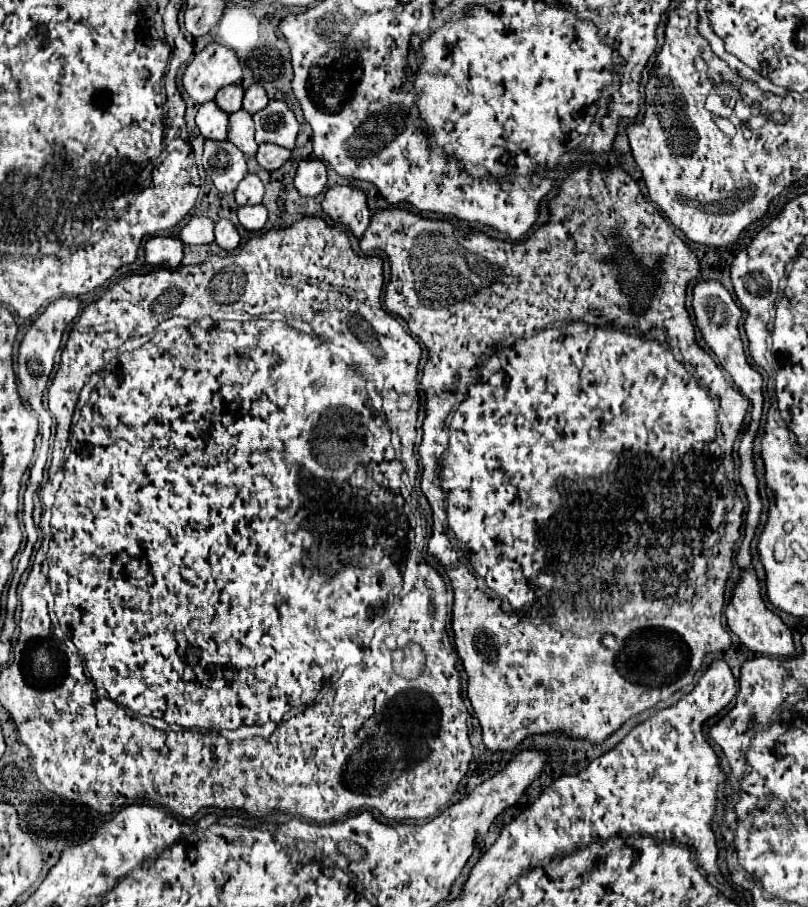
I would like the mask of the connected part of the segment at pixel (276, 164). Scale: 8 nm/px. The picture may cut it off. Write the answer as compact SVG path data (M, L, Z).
M260 144L258 146L258 152L256 152L256 160L258 164L268 170L268 172L274 172L278 170L288 158L290 158L290 150L282 148L282 146L274 146L274 144Z

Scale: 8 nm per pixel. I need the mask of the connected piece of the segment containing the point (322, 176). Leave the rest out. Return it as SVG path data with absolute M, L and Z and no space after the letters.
M302 160L294 176L294 186L300 192L300 196L320 196L326 188L326 166L318 160Z

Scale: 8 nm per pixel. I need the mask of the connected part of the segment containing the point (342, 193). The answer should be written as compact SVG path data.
M334 186L324 194L322 210L334 224L344 226L354 238L362 240L370 224L370 212L362 190L350 186Z

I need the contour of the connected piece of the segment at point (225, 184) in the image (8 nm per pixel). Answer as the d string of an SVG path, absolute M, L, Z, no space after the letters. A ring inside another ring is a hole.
M206 140L202 164L206 174L212 178L216 190L222 194L232 194L238 182L248 174L246 156L228 140Z

